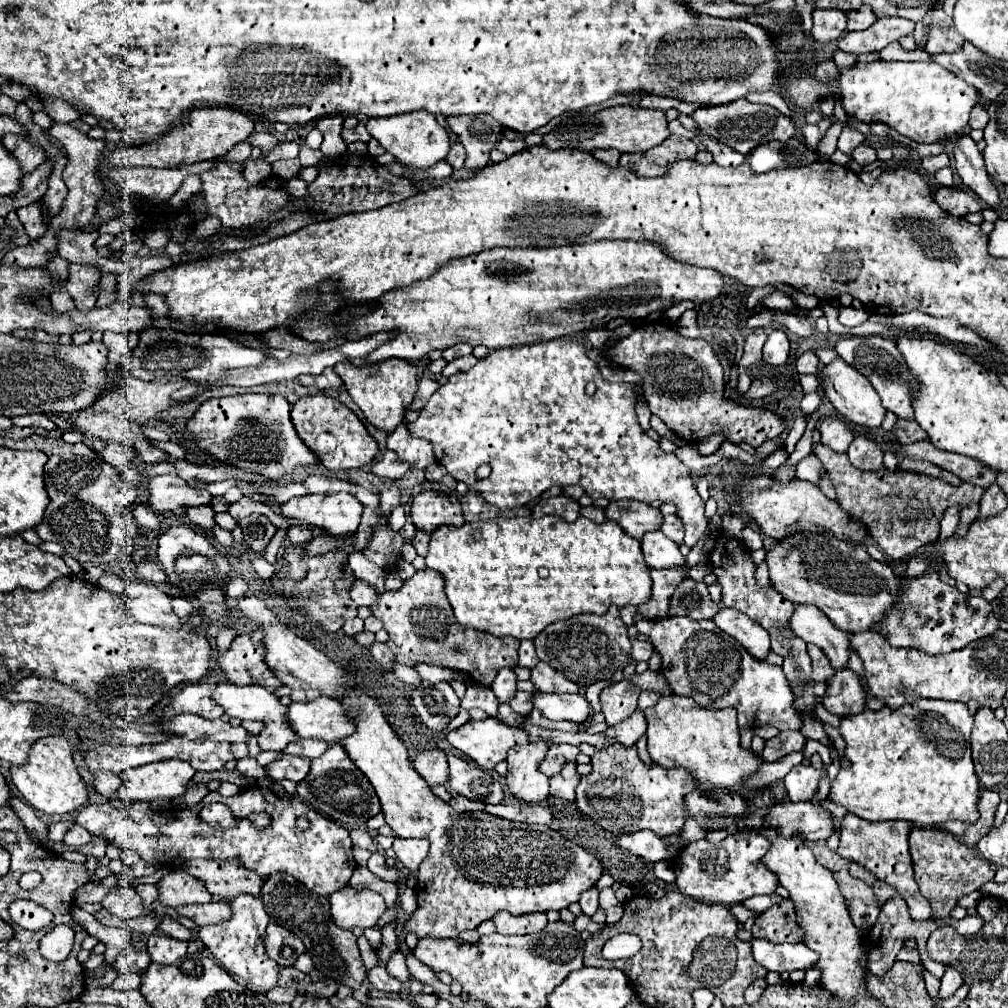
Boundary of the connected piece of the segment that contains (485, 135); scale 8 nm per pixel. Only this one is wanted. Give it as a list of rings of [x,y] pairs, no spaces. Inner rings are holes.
[[[452,116],[448,118],[450,130],[466,148],[464,168],[480,172],[490,164],[490,152],[500,140],[502,126],[492,116]]]

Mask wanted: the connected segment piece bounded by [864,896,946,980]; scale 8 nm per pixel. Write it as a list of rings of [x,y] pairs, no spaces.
[[[892,896],[892,898],[882,906],[882,910],[880,910],[880,914],[878,914],[878,918],[876,918],[876,922],[874,922],[874,926],[868,930],[866,940],[864,940],[864,942],[866,942],[866,948],[868,948],[868,956],[870,956],[870,964],[868,964],[868,966],[870,966],[870,972],[876,974],[876,976],[884,976],[894,965],[900,948],[904,946],[904,942],[912,938],[912,940],[916,940],[916,944],[918,944],[918,950],[920,950],[924,968],[940,980],[940,978],[944,976],[944,972],[946,972],[946,966],[940,964],[940,962],[936,962],[936,960],[932,960],[932,958],[928,956],[928,952],[926,952],[926,940],[928,940],[928,936],[930,936],[936,928],[940,928],[942,924],[946,924],[946,922],[944,922],[944,920],[922,920],[922,922],[920,922],[920,920],[912,920],[910,914],[908,914],[906,902],[904,902],[900,896]]]

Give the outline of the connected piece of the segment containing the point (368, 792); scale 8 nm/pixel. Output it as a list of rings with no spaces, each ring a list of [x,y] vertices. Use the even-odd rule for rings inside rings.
[[[342,744],[330,746],[320,758],[312,760],[312,770],[306,776],[306,780],[302,780],[302,784],[296,786],[296,796],[316,812],[322,812],[322,816],[334,820],[336,824],[342,824],[342,828],[348,830],[362,826],[380,812],[380,802],[372,784],[350,760]]]

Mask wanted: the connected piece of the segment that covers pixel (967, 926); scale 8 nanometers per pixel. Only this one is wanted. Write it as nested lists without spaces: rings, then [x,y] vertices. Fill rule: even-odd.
[[[966,916],[962,920],[948,918],[948,926],[954,926],[958,932],[964,932],[964,934],[976,934],[984,926],[984,920],[980,916]]]

